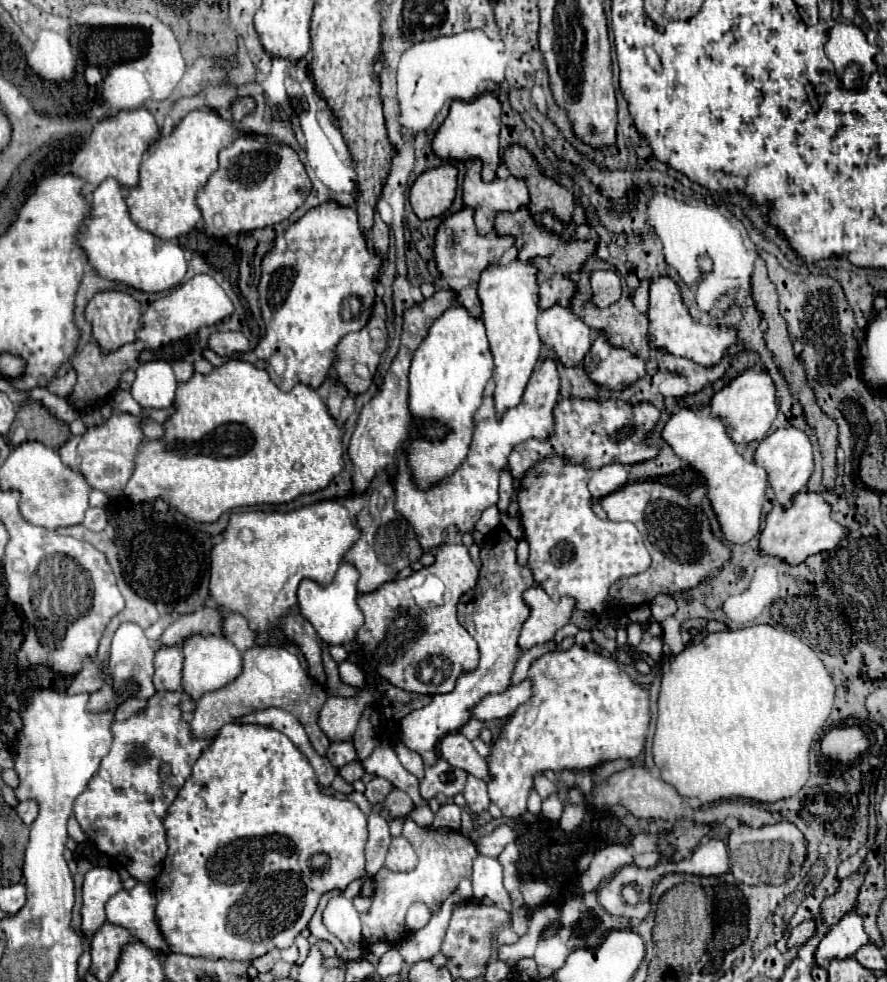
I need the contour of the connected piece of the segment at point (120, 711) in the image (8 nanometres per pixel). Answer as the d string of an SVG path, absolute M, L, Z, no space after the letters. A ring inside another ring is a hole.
M127 698L125 702L121 702L115 710L115 720L127 720L133 714L145 712L147 708L147 700L145 698Z

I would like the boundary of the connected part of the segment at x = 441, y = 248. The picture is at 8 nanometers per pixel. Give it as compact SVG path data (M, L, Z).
M463 208L461 212L455 212L439 226L437 236L435 236L437 268L439 268L441 276L449 282L451 290L457 294L457 304L467 308L471 312L471 316L475 316L475 318L481 316L481 302L477 296L477 282L479 282L481 272L489 264L495 264L503 256L503 252L509 250L513 244L515 244L513 236L477 234L477 228L473 224L473 208Z

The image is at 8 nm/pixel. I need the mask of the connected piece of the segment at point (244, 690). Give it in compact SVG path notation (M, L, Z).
M249 648L243 652L243 672L227 686L207 692L201 696L195 708L195 718L191 722L193 734L197 738L209 738L213 736L221 726L231 722L233 718L239 718L247 712L259 710L259 708L281 708L291 712L305 728L313 748L317 754L325 754L329 746L329 738L319 728L319 712L327 700L327 692L321 686L315 686L313 678L307 676L303 670L299 658L291 654L287 648Z

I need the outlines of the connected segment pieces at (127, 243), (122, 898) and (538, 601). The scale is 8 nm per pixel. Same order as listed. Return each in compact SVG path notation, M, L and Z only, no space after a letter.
M103 180L91 196L91 218L85 220L79 244L93 268L109 280L123 282L143 292L163 292L177 286L187 272L185 252L177 240L161 240L159 236L139 228L129 214L125 202L125 188L115 180Z
M137 884L131 890L121 890L107 900L107 920L111 924L129 928L155 952L169 952L157 924L155 924L155 896L149 886Z
M539 584L529 588L523 594L523 598L531 606L531 614L523 624L523 630L519 636L519 646L523 650L551 640L559 628L569 624L571 614L575 610L573 598L563 596L559 602L553 602Z

